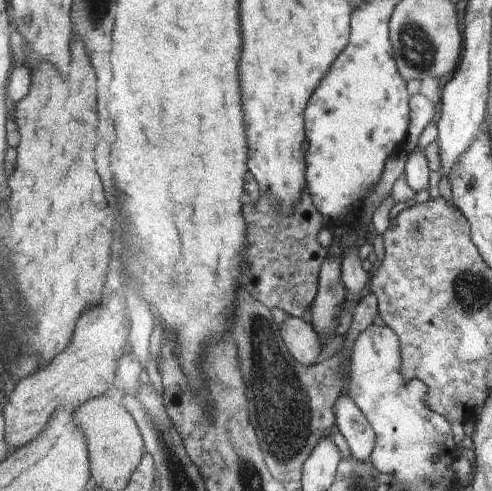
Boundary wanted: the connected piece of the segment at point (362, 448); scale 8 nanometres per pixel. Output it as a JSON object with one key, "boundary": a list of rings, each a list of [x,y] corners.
{"boundary":[[[347,392],[336,403],[336,419],[338,431],[347,440],[351,456],[361,463],[369,463],[376,448],[375,429]]]}

